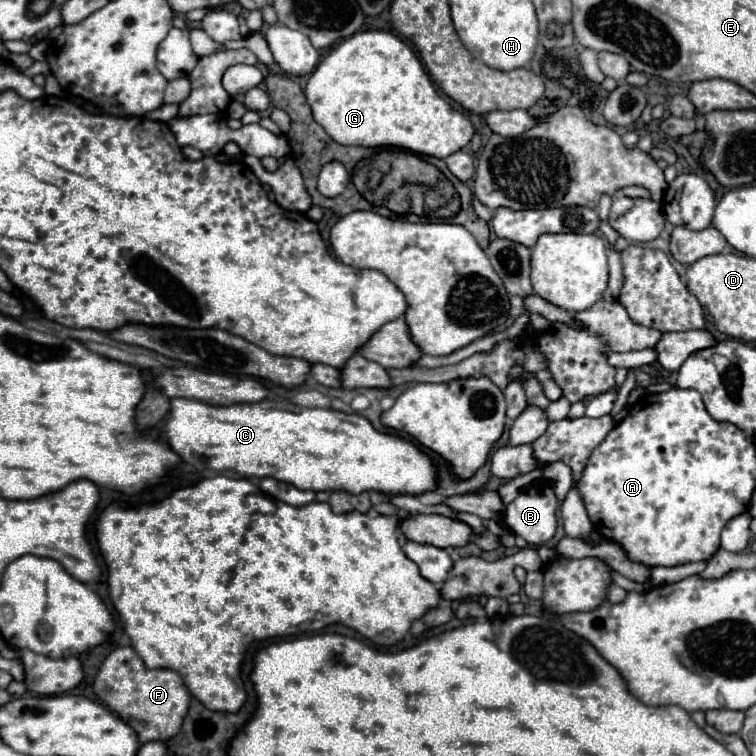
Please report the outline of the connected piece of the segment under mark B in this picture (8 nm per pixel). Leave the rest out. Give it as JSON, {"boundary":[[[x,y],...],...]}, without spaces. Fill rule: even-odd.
{"boundary":[[[535,485],[507,505],[503,521],[515,535],[539,547],[555,535],[557,505],[559,499],[549,485]]]}

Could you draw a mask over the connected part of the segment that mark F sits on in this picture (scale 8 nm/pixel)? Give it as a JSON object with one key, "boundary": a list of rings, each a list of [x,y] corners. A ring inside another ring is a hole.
{"boundary":[[[117,647],[99,667],[93,681],[93,691],[99,701],[117,713],[139,735],[139,743],[169,741],[183,725],[191,695],[179,673],[171,669],[145,669],[143,661],[131,647]]]}

